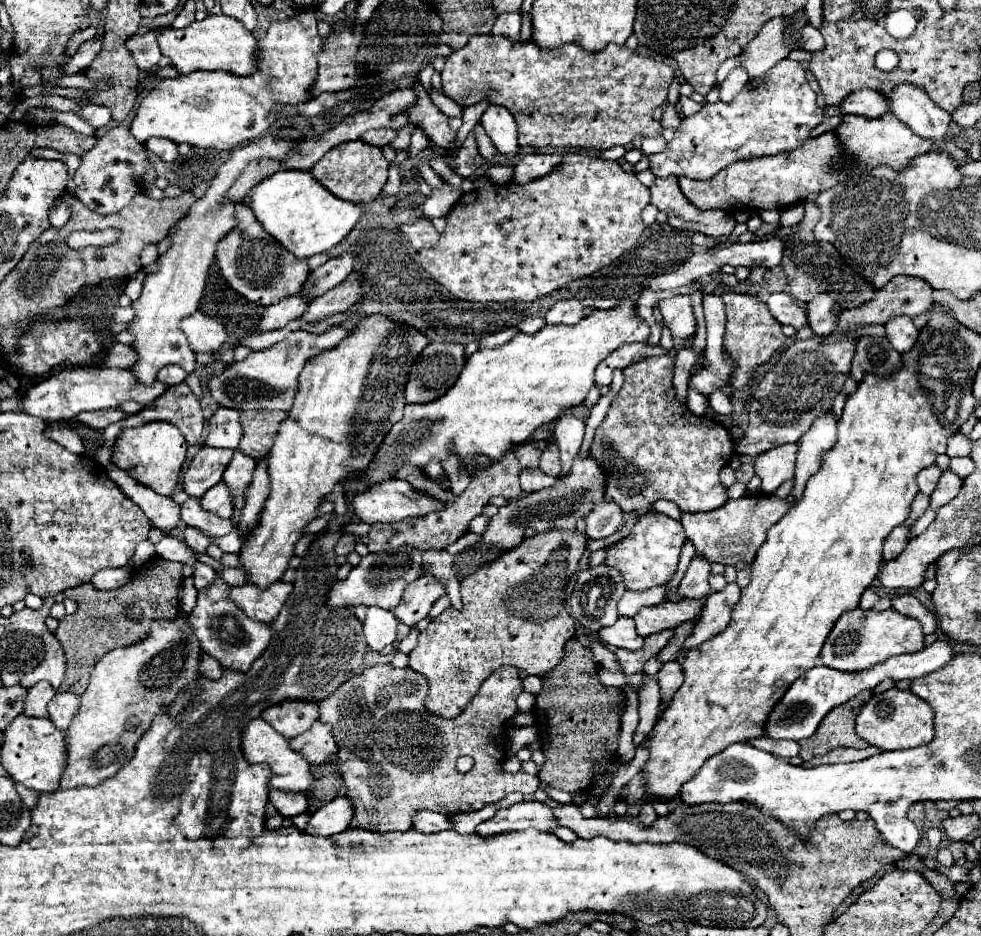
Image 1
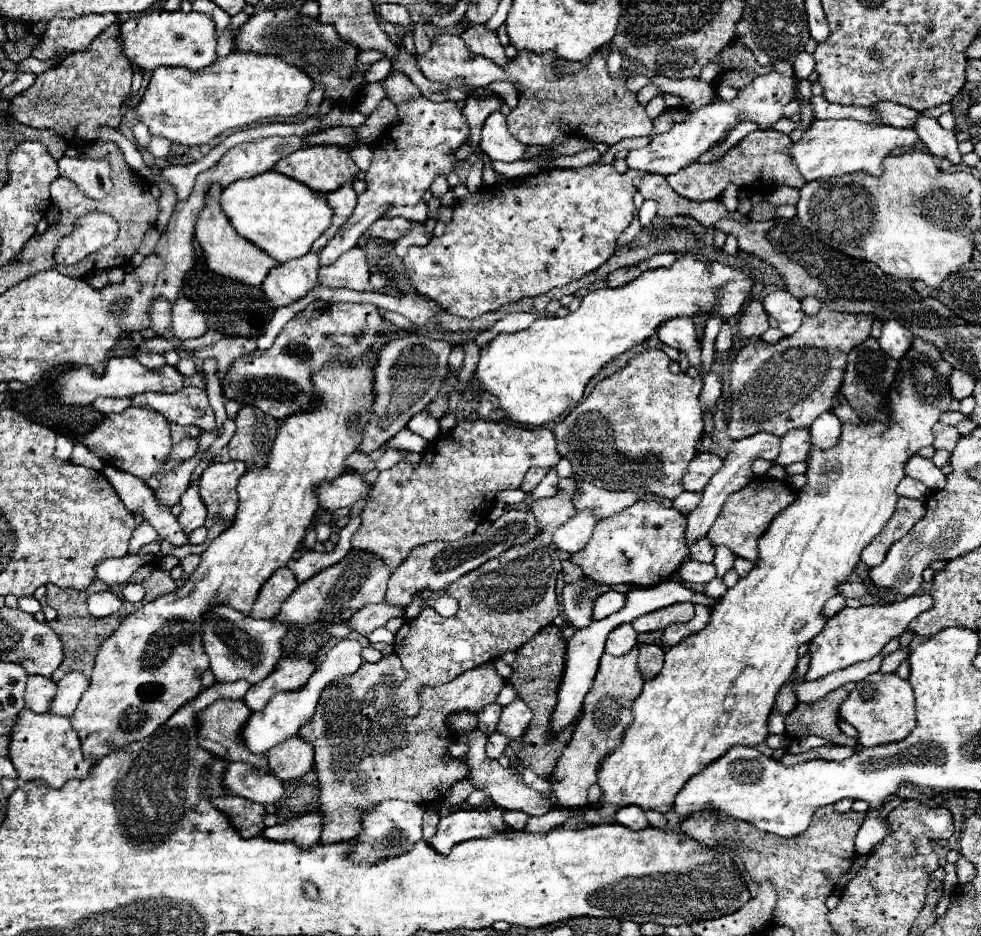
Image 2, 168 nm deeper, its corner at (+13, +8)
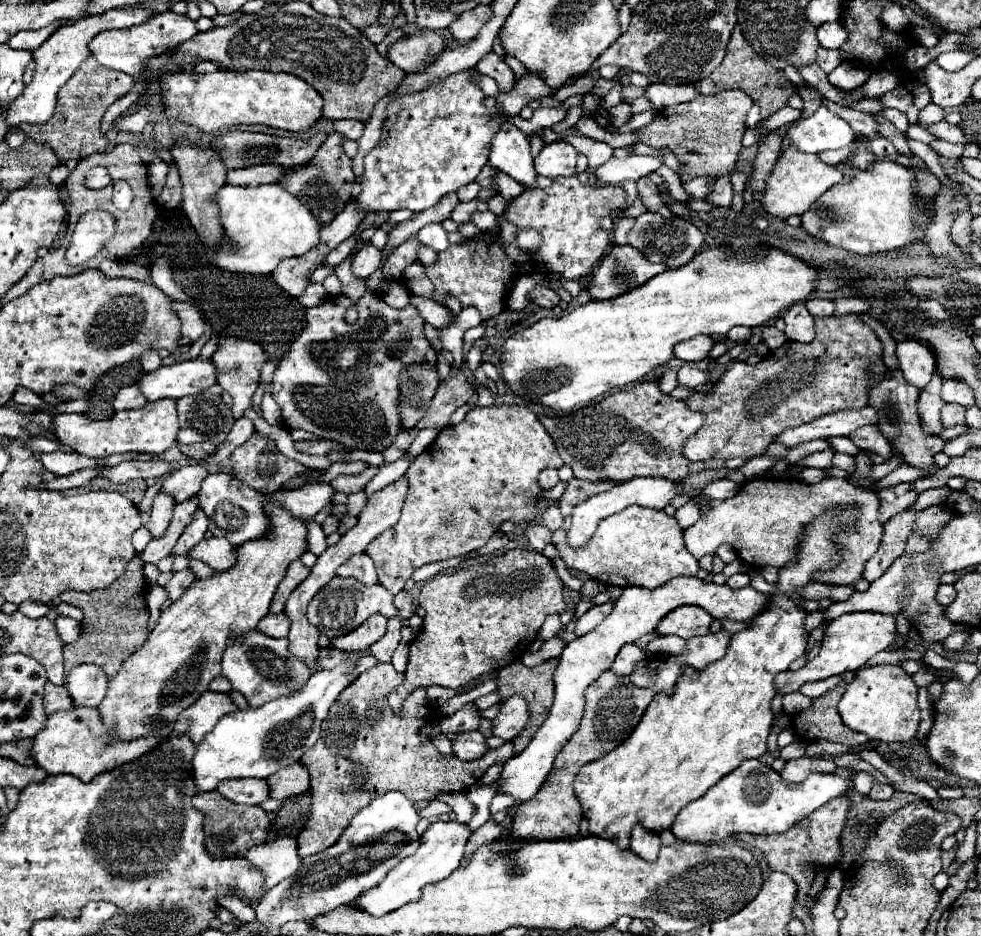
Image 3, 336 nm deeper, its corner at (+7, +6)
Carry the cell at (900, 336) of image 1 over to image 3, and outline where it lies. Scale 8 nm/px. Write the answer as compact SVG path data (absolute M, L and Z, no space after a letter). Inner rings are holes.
M917 340L897 342L897 360L907 382L917 388L929 384L935 372L935 356L925 344L919 344Z

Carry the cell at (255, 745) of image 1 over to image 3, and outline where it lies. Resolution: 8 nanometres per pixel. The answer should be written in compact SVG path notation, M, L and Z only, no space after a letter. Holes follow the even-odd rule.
M203 692L203 696L189 706L187 710L181 712L179 720L175 722L175 732L187 732L195 744L199 744L207 732L215 728L215 724L227 714L227 712L237 712L239 708L231 700L229 694L221 692Z

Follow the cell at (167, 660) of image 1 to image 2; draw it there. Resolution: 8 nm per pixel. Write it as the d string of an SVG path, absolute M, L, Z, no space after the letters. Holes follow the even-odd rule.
M377 340L375 354L371 354L369 366L329 366L329 370L313 374L313 386L317 386L317 394L321 394L321 406L317 406L313 414L295 414L295 418L285 418L273 442L267 466L251 468L241 476L237 484L239 510L233 526L209 544L209 548L201 554L201 564L181 588L143 604L135 614L127 616L121 622L115 634L111 634L101 644L89 690L83 694L75 714L71 716L71 726L81 738L83 754L103 758L105 754L115 752L129 742L151 736L169 716L173 716L181 706L191 702L201 692L201 674L209 668L209 656L205 654L201 642L203 616L217 604L227 604L239 610L243 616L249 616L261 586L277 568L287 566L293 552L301 546L307 526L319 510L315 488L321 482L333 480L343 474L345 458L359 448L365 422L369 422L369 418L373 416L371 380L381 346L383 340Z

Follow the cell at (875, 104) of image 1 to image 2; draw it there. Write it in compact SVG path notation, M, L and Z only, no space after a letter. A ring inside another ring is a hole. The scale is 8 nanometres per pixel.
M879 102L877 106L873 106L873 110L879 112L887 124L899 128L915 128L915 120L919 116L917 110L907 106L897 106L895 102Z

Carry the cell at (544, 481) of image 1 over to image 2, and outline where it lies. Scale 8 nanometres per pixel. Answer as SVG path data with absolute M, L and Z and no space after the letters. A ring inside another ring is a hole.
M533 468L533 470L529 470L527 476L525 476L525 480L523 480L523 484L521 484L521 490L523 490L523 492L531 492L531 490L543 480L543 476L545 476L547 472L549 472L547 468Z

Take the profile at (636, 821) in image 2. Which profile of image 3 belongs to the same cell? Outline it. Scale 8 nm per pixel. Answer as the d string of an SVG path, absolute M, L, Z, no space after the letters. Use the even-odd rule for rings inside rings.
M635 824L633 834L631 834L631 850L637 852L645 860L655 860L659 848L661 848L659 834L643 828L641 824Z

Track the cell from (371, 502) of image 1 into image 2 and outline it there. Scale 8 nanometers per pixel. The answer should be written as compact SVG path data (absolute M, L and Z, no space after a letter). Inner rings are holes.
M345 472L317 486L317 500L319 508L323 510L339 510L345 506L353 506L361 496L371 496L371 486L367 486L359 474Z

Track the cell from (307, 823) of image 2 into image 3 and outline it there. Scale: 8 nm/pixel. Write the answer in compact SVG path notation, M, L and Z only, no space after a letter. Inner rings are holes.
M283 836L273 842L257 844L245 852L245 858L265 874L265 888L273 888L281 880L293 876L303 864L297 854L295 836Z

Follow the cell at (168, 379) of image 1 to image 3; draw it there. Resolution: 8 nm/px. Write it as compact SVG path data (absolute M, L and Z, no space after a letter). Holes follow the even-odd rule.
M147 350L141 354L141 366L145 372L153 372L155 368L161 366L161 356L155 350Z

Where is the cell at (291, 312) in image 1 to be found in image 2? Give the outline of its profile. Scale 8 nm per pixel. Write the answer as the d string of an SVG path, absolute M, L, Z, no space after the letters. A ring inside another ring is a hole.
M309 252L301 258L277 264L263 280L263 290L275 308L287 306L303 298L309 290L319 286L319 252Z

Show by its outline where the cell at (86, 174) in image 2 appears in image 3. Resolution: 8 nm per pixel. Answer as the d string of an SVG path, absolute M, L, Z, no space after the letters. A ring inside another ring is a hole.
M59 164L57 168L53 168L53 170L49 172L49 178L51 178L51 182L53 182L53 184L57 184L57 186L59 186L59 184L63 184L63 182L67 180L67 176L69 176L69 174L71 174L71 170L69 170L65 164Z

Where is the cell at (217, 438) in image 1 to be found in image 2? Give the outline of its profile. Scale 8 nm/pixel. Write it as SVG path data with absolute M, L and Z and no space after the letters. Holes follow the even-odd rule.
M197 438L197 440L183 440L183 442L175 444L173 450L171 450L171 454L169 454L169 458L165 458L165 462L169 462L169 460L175 460L175 462L187 460L189 456L195 454L195 450L197 450L197 442L199 442L199 438Z

